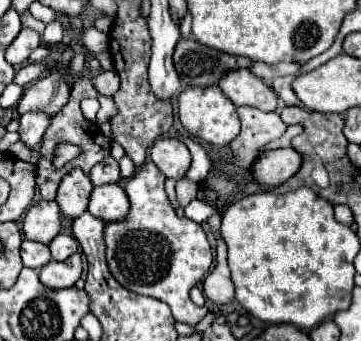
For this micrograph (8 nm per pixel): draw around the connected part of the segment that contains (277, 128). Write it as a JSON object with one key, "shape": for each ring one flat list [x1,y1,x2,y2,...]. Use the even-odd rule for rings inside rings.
{"shape":[[239,106,236,109,240,118,242,131,236,139,230,141,236,167,248,169,254,159,262,153,262,147,284,135,286,123,282,123,276,111,260,111,256,107]]}

